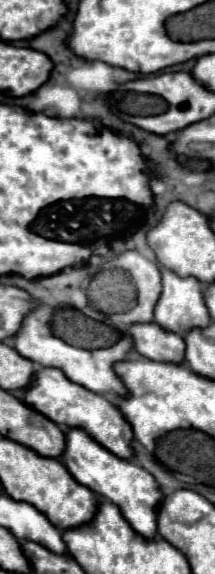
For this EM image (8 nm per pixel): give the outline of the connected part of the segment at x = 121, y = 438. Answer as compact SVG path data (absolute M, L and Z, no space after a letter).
M57 368L37 370L31 386L23 394L23 400L27 402L27 406L31 406L33 410L51 418L55 424L65 426L65 428L81 428L91 438L95 438L101 446L105 446L107 450L117 454L119 458L135 460L133 430L131 430L131 424L123 418L117 404L113 404L107 398L93 394L91 390L71 382L61 370L57 370Z

